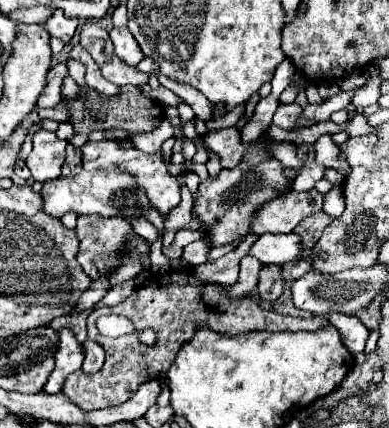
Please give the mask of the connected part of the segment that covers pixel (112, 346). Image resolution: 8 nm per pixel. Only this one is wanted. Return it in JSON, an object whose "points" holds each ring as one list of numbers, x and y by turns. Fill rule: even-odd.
{"points":[[191,267,185,273,179,271,169,271,165,275,155,275,145,285,137,287,123,303,115,307,101,307,91,311,87,317,87,333,91,341,97,341,105,349,105,365,99,373,83,375,83,373,71,373,63,385,63,393,81,409,85,411,95,411,95,409,105,409,105,407,115,407,125,403,141,383,161,377,175,353,181,349,185,341,193,337,193,331,197,325,207,323,213,331,227,333,227,335,239,335,247,331,317,331,329,325,327,317,311,317,311,319,301,319,301,317,287,317,279,315,275,311,265,311,255,299,243,297,243,299,229,299,223,289,215,287,213,283,201,283,193,277],[101,315,123,315,127,317,137,331,143,329,155,329,157,333,157,343,143,345,137,337,137,333,129,333,117,339,105,337,97,331,95,321]]}

